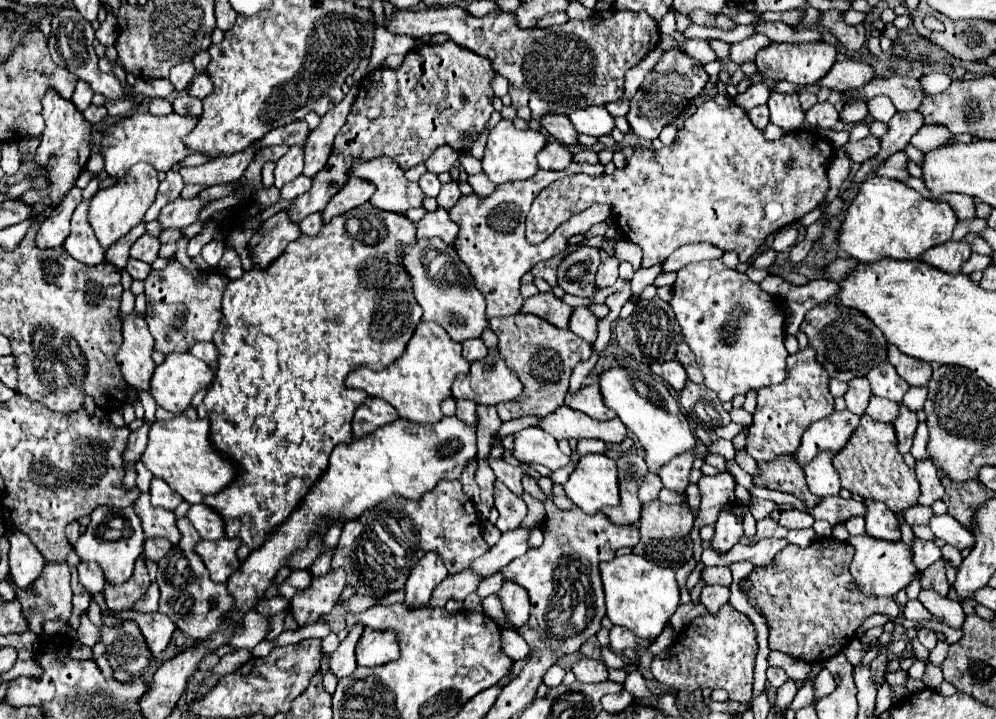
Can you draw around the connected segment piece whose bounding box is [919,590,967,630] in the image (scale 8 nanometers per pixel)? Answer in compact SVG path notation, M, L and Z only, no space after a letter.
M921 590L921 592L919 592L919 600L921 600L923 606L925 606L931 614L935 614L941 622L945 622L945 624L949 624L951 628L957 628L957 630L963 628L967 614L963 612L961 602L951 600L951 598L943 598L943 596L939 596L937 592L929 592L929 590Z

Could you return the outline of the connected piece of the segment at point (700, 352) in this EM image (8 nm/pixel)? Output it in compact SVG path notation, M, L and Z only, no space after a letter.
M705 260L705 262L697 262L697 264L687 264L685 268L681 268L677 272L677 282L673 284L673 300L669 302L671 308L675 310L675 316L677 316L677 322L681 326L681 332L685 336L685 342L689 344L689 348L695 352L697 356L697 364L705 376L705 386L711 388L721 402L727 402L727 400L733 400L737 394L747 394L749 390L759 390L761 386L769 386L769 384L779 384L785 380L785 360L789 356L785 344L783 344L783 338L785 338L785 306L781 304L781 300L777 300L775 296L763 292L759 288L759 284L755 284L753 280L749 280L749 276L745 272L737 272L737 270L729 270L721 260Z

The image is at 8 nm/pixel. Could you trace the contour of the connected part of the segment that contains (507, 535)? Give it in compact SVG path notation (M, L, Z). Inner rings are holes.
M515 528L515 530L507 530L501 534L499 542L485 554L481 556L481 560L477 560L477 564L473 564L471 570L481 572L481 576L489 576L497 570L501 570L503 566L507 566L513 558L519 558L527 552L527 540L533 528Z

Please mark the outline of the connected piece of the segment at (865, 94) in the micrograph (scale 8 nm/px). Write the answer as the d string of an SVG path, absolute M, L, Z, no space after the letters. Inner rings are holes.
M889 76L889 78L873 78L869 84L857 88L857 92L845 92L845 96L855 96L863 102L869 102L875 96L889 96L897 108L897 112L919 110L927 92L915 78L905 76Z

